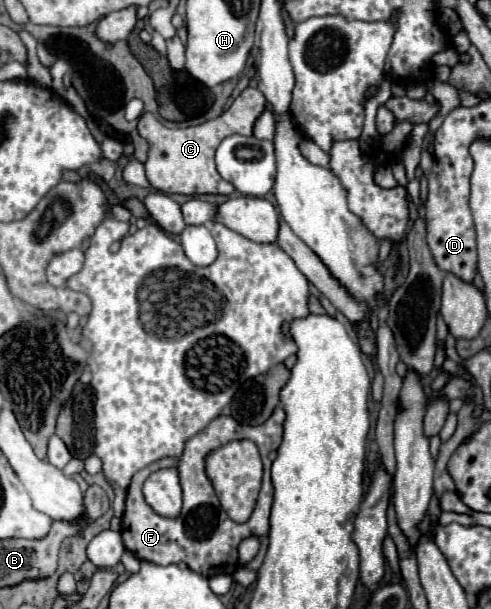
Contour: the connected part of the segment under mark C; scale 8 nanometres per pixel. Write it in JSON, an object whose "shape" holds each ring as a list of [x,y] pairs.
{"shape":[[[245,88],[221,116],[211,122],[189,128],[165,128],[155,116],[141,116],[137,120],[139,134],[149,142],[149,154],[145,162],[145,174],[149,184],[163,194],[233,194],[235,188],[223,180],[215,168],[213,156],[223,138],[231,134],[253,134],[253,124],[265,110],[265,96],[257,88]]]}

